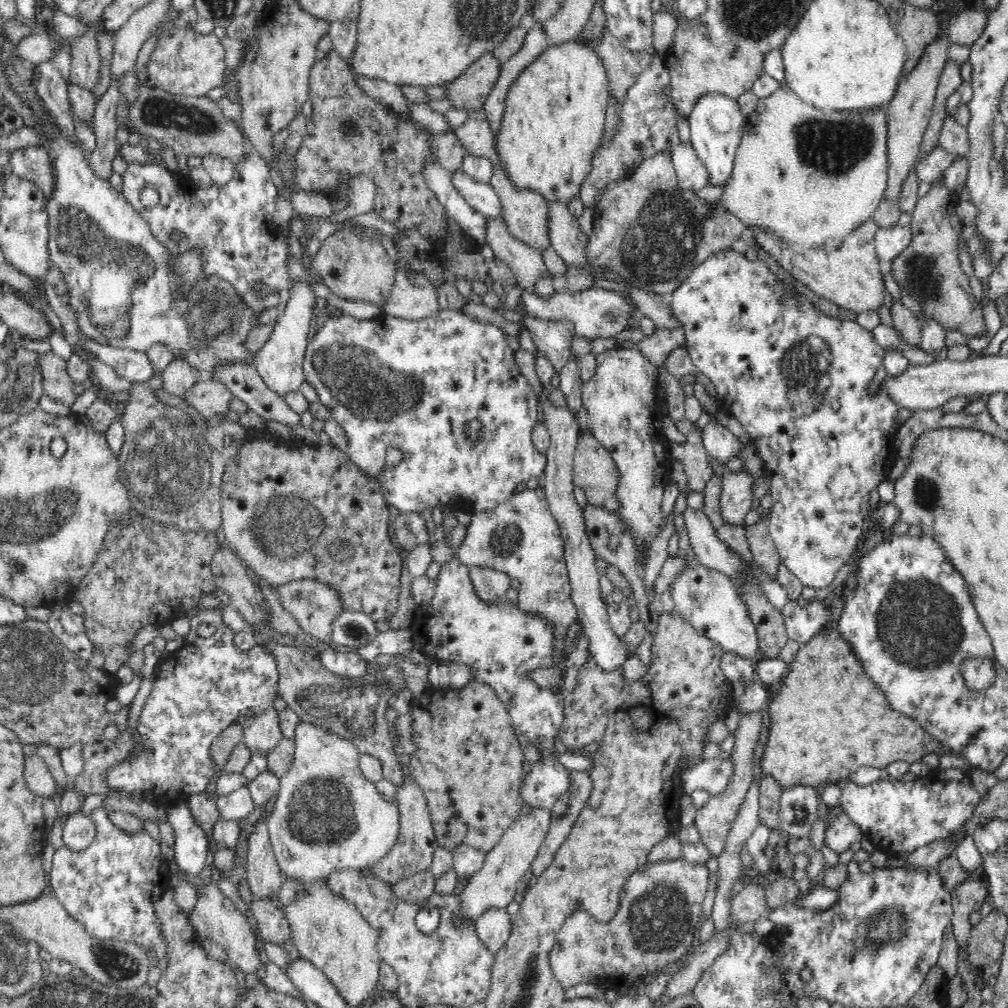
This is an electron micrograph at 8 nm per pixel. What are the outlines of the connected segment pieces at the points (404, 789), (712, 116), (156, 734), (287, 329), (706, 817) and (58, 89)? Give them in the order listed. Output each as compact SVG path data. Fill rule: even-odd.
M398 754L397 758L399 758L399 763L403 766L403 774L405 774L405 782L402 787L397 788L396 794L400 812L400 834L396 844L392 846L392 850L384 858L367 868L360 869L366 875L371 875L373 878L389 882L392 885L417 872L429 870L434 851L439 848L426 797L424 797L422 789L418 787L418 782L412 781L412 777L410 777L410 756Z
M702 94L694 104L689 115L690 143L698 158L709 174L709 184L726 184L733 170L733 162L742 134L746 127L746 118L740 113L738 101L725 94Z
M196 616L194 620L192 620L192 630L190 630L190 634L188 633L185 636L185 644L181 649L178 649L174 652L173 658L168 658L174 662L174 672L161 672L158 670L154 673L154 677L156 678L156 684L158 686L153 685L148 698L146 698L146 702L140 711L140 716L136 725L137 731L141 734L141 742L142 749L138 754L138 757L132 762L128 762L124 760L122 763L118 763L118 767L110 768L106 772L106 787L110 787L112 791L117 793L121 792L126 795L127 793L133 794L134 792L138 792L138 794L142 795L142 799L144 801L155 803L156 805L164 802L184 802L187 803L187 798L194 794L204 794L204 792L208 789L208 784L214 780L214 776L216 776L217 767L215 766L214 760L212 759L212 753L210 753L210 748L212 746L212 742L214 739L227 727L238 721L238 718L245 715L253 715L257 716L262 714L264 711L268 710L270 706L272 706L273 701L278 697L277 696L277 684L279 679L279 672L277 669L277 661L274 655L268 654L262 646L256 645L249 650L241 650L234 646L232 643L232 639L234 636L234 631L227 627L225 624L222 628L222 636L220 636L220 640L202 640L200 635L198 635L198 624L200 624L200 616Z
M294 282L290 286L292 288L290 300L286 302L284 312L278 316L276 326L266 340L266 344L255 354L256 358L253 364L268 388L282 397L290 392L300 390L300 386L304 384L303 361L309 346L308 333L313 322L313 309L316 300L310 283Z
M752 711L747 715L739 716L739 727L735 733L735 745L731 752L734 776L728 781L728 788L724 792L720 792L718 796L710 797L709 802L702 806L700 810L697 810L694 824L701 835L701 843L707 847L712 855L717 857L725 850L726 840L732 829L732 824L736 820L739 809L742 807L746 794L753 783L754 768L756 768L754 766L754 750L757 750L756 746L763 742L763 737L760 740L760 732L764 732L765 729L766 724L764 724L764 718L760 711Z
M68 51L54 52L54 56L46 62L34 64L35 86L38 96L51 111L55 124L62 133L72 141L72 145L80 147L80 141L74 133L72 123L71 102L68 98L69 83L71 82Z

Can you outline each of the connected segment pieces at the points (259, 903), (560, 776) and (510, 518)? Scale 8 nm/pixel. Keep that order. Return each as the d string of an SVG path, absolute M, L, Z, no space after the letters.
M254 897L250 910L257 922L256 932L263 942L282 945L286 940L290 940L292 929L290 929L290 923L286 921L283 910L278 910L274 904L258 897Z
M541 758L532 764L532 771L526 774L521 798L525 804L540 809L551 809L571 786L569 770L555 758Z
M542 485L513 494L491 512L473 514L456 558L468 568L490 568L504 572L511 580L518 578L518 609L540 615L554 625L554 668L564 674L568 656L563 654L563 644L569 626L577 618L577 608L571 597L564 539L558 521L550 512Z

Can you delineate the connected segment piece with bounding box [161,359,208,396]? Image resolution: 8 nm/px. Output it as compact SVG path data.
M175 359L163 370L161 376L163 378L163 390L180 396L201 379L208 378L182 359Z

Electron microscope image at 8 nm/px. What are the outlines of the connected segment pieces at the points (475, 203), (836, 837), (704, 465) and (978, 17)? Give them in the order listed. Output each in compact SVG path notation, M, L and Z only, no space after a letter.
M462 169L450 173L450 179L452 179L452 185L470 206L483 215L487 215L487 218L501 218L502 209L500 206L502 203L490 184L476 182Z
M836 806L826 817L830 824L826 828L825 842L838 855L865 838L862 830L845 814L841 806Z
M702 429L688 432L684 450L678 459L684 466L690 492L704 492L706 482L713 476L715 465L702 444Z
M986 11L960 12L949 20L947 34L952 44L972 46L982 36L982 30L986 28Z

